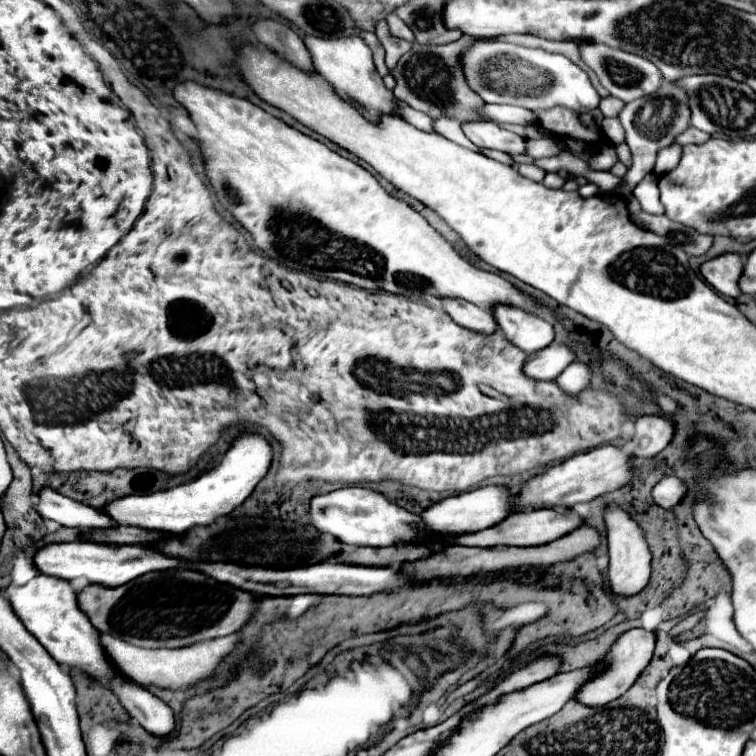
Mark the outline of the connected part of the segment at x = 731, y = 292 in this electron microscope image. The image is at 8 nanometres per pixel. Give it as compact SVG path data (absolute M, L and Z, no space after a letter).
M724 253L700 265L700 275L724 297L738 297L738 277L742 275L742 259L736 253Z

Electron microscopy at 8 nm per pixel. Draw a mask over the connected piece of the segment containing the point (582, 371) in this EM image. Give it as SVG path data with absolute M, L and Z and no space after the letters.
M570 363L556 379L554 383L560 385L562 391L570 393L572 397L576 397L578 393L582 393L582 389L588 387L590 383L590 367L584 363Z

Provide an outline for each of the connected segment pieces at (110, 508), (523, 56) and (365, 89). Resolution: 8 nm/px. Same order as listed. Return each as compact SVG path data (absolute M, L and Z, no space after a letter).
M246 433L232 443L232 447L228 449L222 463L216 469L200 475L196 481L178 485L174 489L158 491L152 495L122 497L106 505L104 511L110 517L114 517L114 521L118 521L120 525L136 525L144 529L186 533L186 529L194 525L210 525L214 523L216 517L228 515L238 505L242 505L244 499L254 491L258 481L266 475L270 461L272 461L272 447L268 445L268 441L260 435Z
M478 41L462 53L468 85L486 101L498 105L520 105L532 111L564 105L582 115L600 103L600 95L592 87L588 75L570 59L542 49L528 49L502 41Z
M304 37L304 43L312 55L314 69L332 85L332 89L346 97L368 121L378 123L382 115L396 115L398 113L398 99L394 93L384 85L382 77L374 69L372 53L368 45L360 37L340 37L340 39L320 39L320 37Z

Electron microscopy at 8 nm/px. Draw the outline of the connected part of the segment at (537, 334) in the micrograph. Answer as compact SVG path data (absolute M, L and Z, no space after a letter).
M498 305L494 309L494 317L502 333L524 353L546 349L554 341L554 327L540 315L508 305Z

